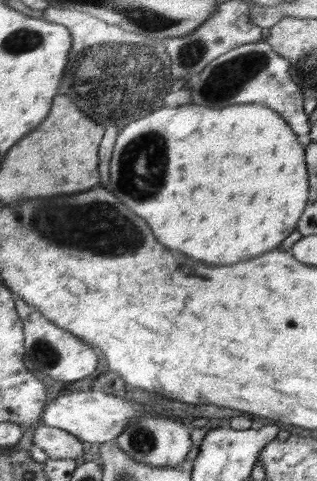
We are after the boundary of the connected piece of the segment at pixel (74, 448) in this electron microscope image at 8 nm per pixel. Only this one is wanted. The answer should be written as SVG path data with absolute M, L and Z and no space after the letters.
M39 425L33 433L33 444L45 450L50 459L76 459L82 455L82 441L58 427Z

